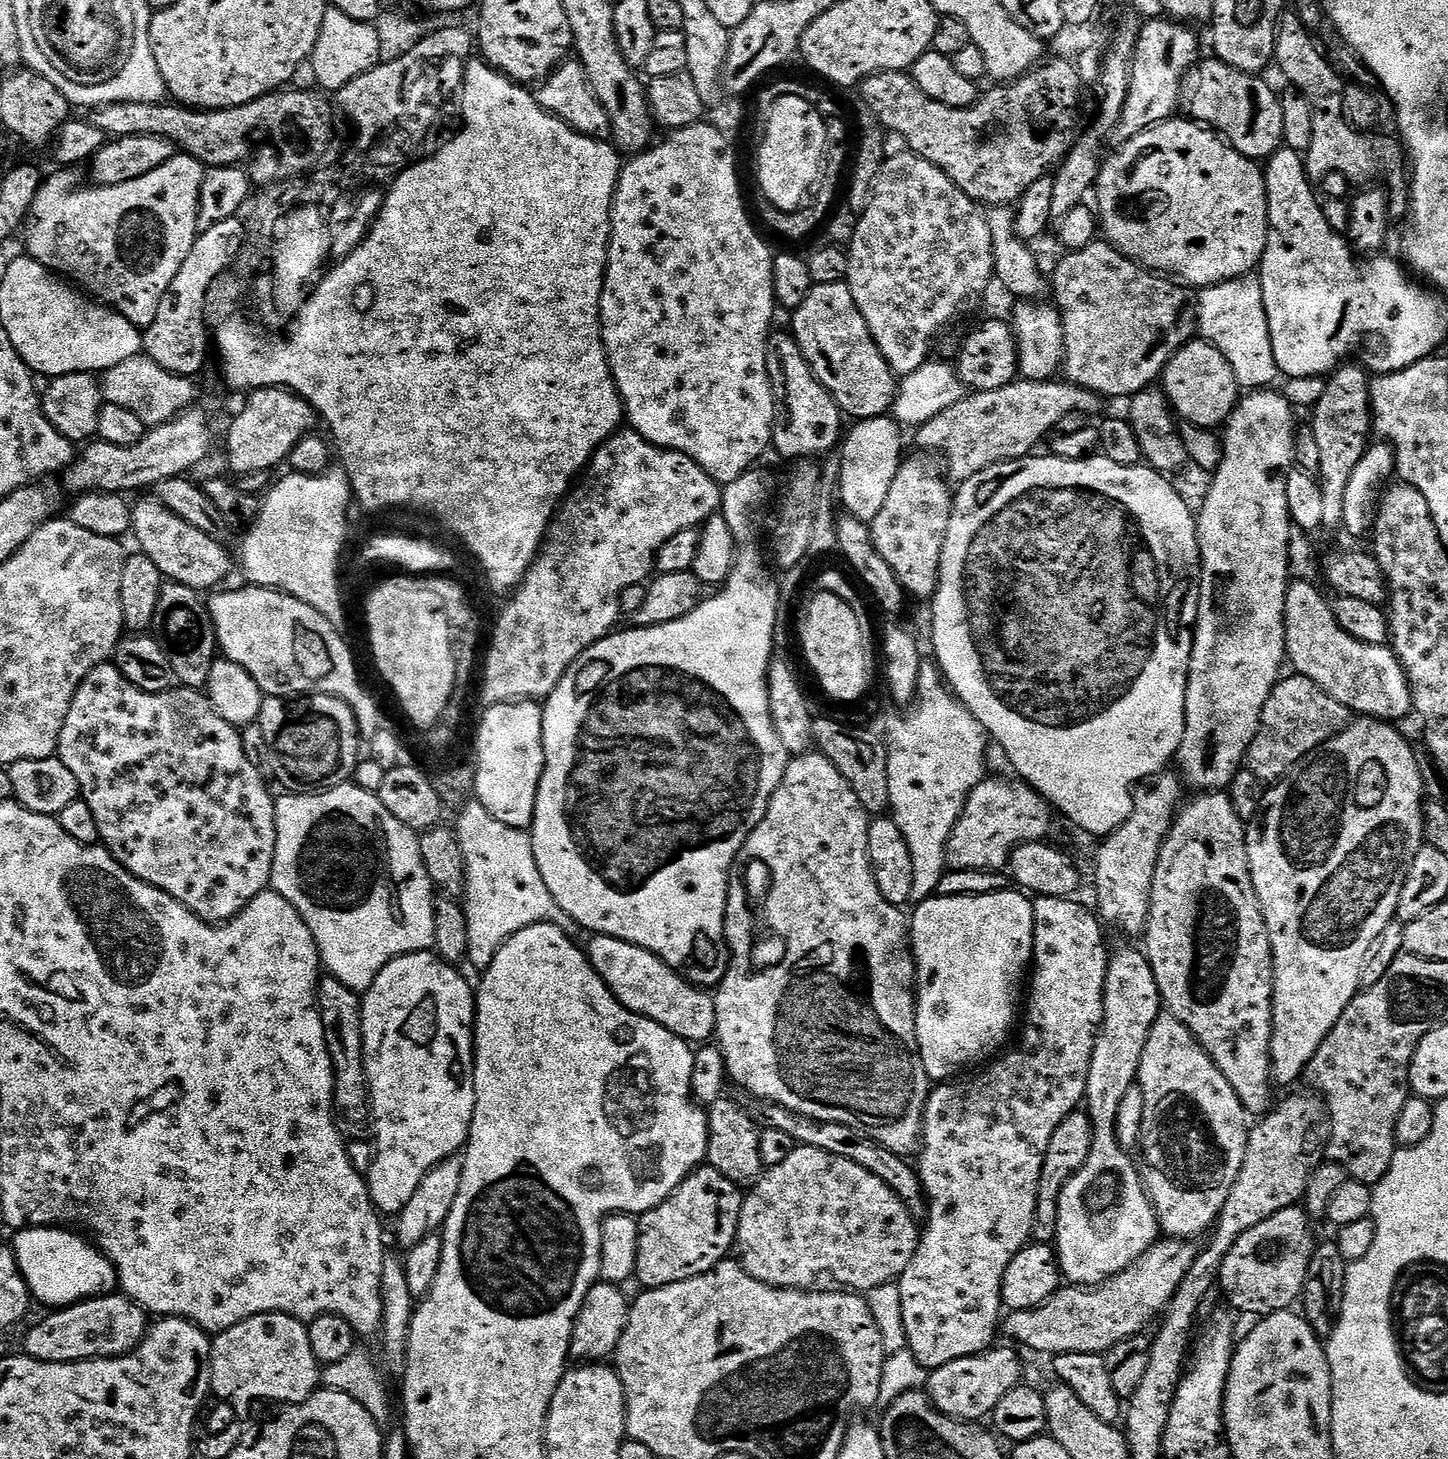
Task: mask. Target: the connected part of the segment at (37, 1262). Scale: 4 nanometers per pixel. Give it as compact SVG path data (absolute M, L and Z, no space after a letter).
M64 1226L22 1228L13 1236L16 1237L10 1241L10 1247L16 1253L18 1266L22 1270L33 1301L40 1303L41 1300L42 1303L49 1304L49 1309L59 1310L69 1308L71 1304L81 1304L83 1300L95 1300L97 1296L110 1296L117 1291L116 1267L91 1239L85 1238L79 1231L69 1230Z

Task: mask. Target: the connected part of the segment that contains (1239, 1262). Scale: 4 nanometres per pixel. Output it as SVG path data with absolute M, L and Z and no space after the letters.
M1303 1207L1278 1210L1278 1214L1266 1218L1266 1222L1258 1222L1254 1230L1246 1230L1234 1242L1220 1267L1218 1288L1238 1311L1249 1312L1252 1318L1263 1318L1289 1311L1292 1303L1303 1297L1312 1253L1318 1247L1318 1240L1312 1237L1311 1222Z

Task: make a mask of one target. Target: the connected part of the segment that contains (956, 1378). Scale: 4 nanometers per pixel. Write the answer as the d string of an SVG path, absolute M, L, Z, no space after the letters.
M993 1346L986 1352L979 1352L973 1356L951 1360L946 1362L946 1366L938 1366L931 1369L926 1391L928 1397L932 1399L933 1406L942 1414L946 1414L955 1420L966 1420L969 1422L987 1421L991 1417L992 1411L998 1406L998 1402L1002 1402L1002 1398L1006 1398L1006 1394L1010 1394L1010 1390L1021 1387L1022 1380L1020 1380L1020 1375L1023 1374L1024 1368L1020 1365L1019 1354L1015 1352L1017 1349L1015 1347L1012 1348Z

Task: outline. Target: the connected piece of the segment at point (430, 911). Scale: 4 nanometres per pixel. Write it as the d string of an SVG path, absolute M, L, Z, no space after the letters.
M356 783L339 784L337 788L329 788L323 792L301 792L299 794L281 795L276 802L276 853L272 867L271 891L278 893L310 926L310 934L314 934L316 949L320 951L321 965L326 969L327 975L338 978L342 986L354 990L357 994L367 992L368 987L378 978L380 971L392 960L405 956L411 952L427 952L434 942L434 906L436 896L430 874L426 870L426 862L422 862L419 835L413 829L407 828L380 800L374 792L362 790Z

